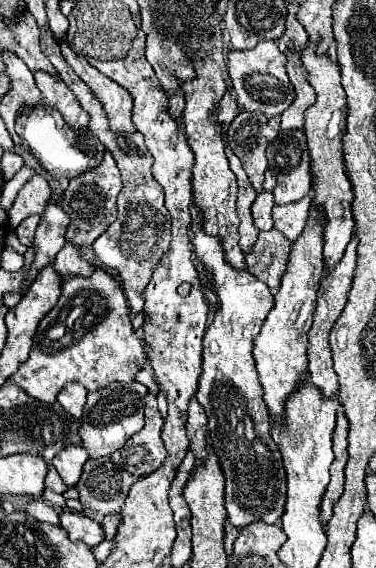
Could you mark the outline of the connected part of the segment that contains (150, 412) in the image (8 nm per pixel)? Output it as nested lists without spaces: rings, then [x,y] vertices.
[[[146,405],[146,425],[142,431],[138,431],[136,435],[132,435],[122,449],[118,449],[116,453],[112,453],[112,461],[116,465],[120,465],[122,469],[126,469],[132,475],[148,475],[152,471],[156,471],[164,457],[166,457],[166,449],[160,437],[160,429],[162,429],[162,415],[156,407]]]

